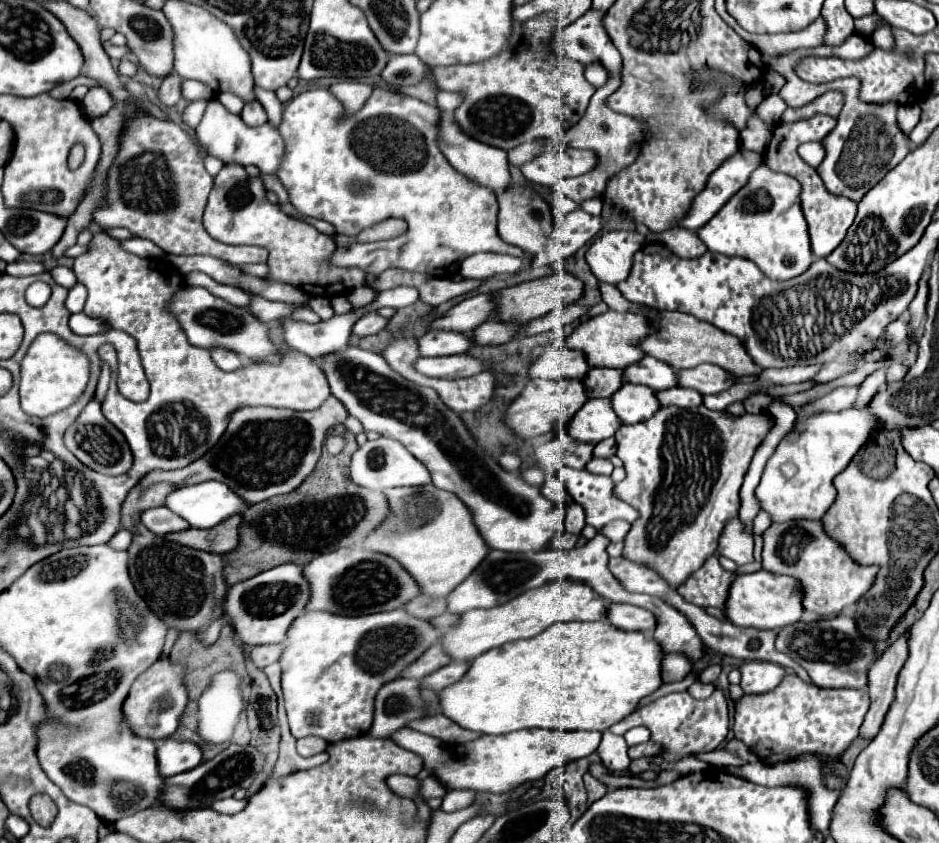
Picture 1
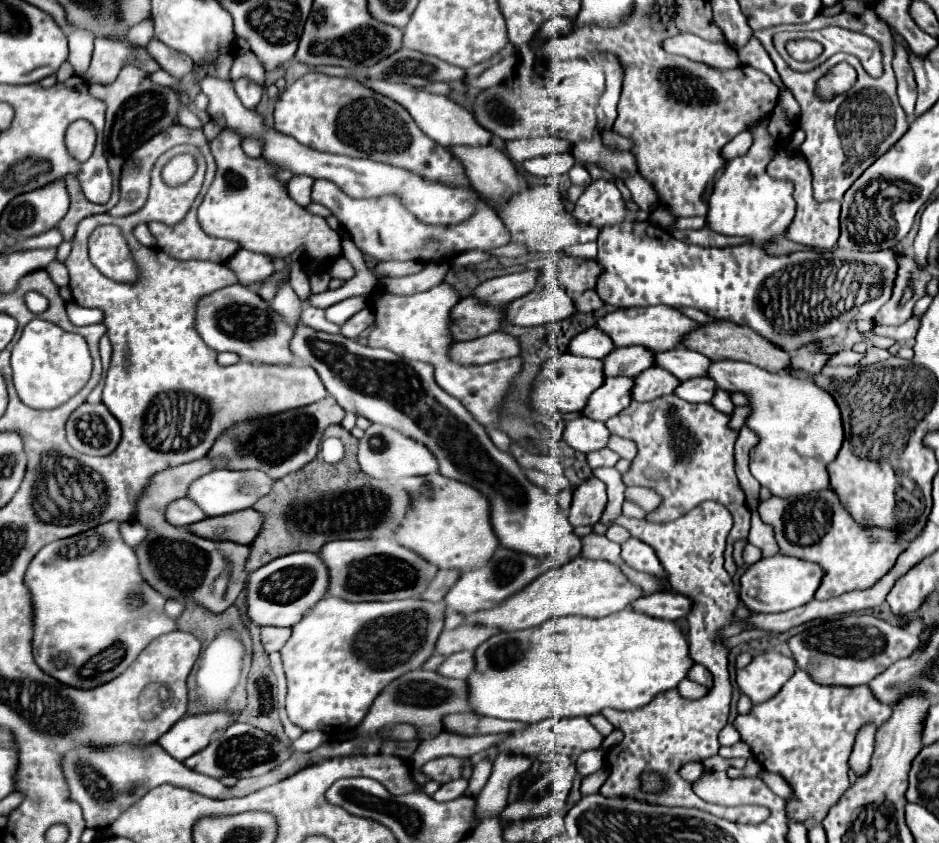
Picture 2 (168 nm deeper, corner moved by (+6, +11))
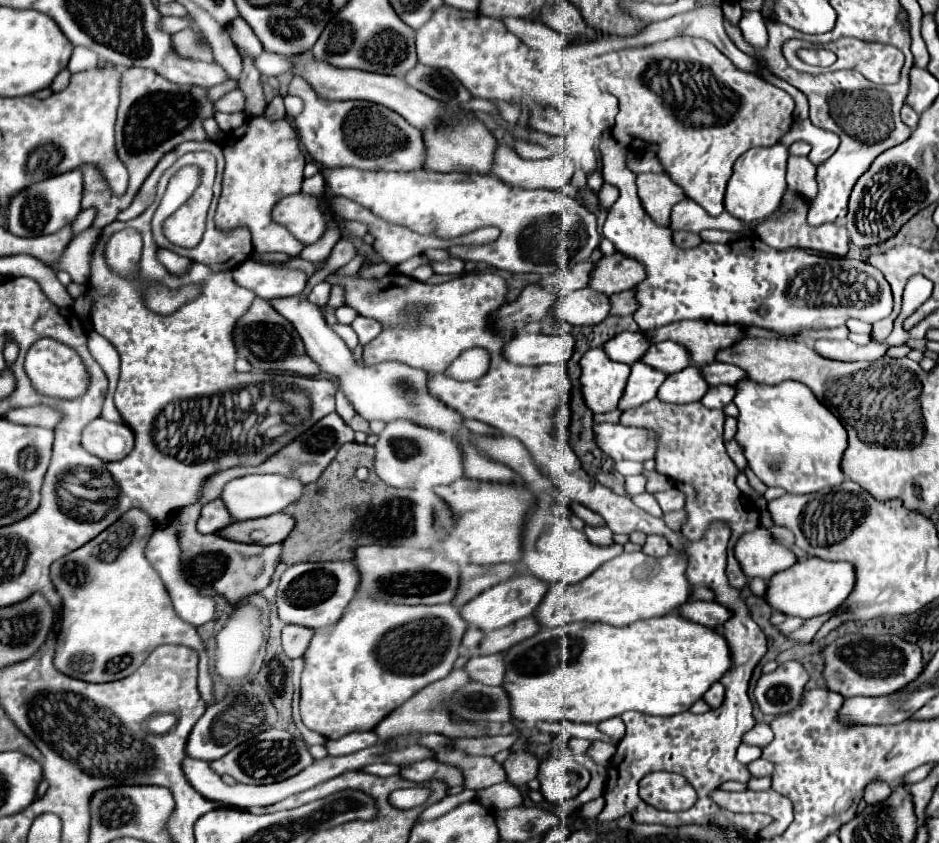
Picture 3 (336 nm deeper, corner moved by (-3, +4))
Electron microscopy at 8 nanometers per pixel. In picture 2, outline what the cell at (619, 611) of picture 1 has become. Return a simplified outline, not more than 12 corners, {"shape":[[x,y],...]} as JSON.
{"shape":[[654,592],[634,600],[632,610],[660,620],[690,612],[678,592]]}

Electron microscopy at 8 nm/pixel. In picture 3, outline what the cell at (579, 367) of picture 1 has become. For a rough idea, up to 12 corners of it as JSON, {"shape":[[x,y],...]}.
{"shape":[[625,331],[603,347],[613,361],[631,365],[647,353],[651,339]]}

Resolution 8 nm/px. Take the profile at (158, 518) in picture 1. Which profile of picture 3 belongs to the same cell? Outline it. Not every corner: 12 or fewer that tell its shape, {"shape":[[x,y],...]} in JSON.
{"shape":[[221,499],[203,505],[197,529],[217,533],[233,523]]}

